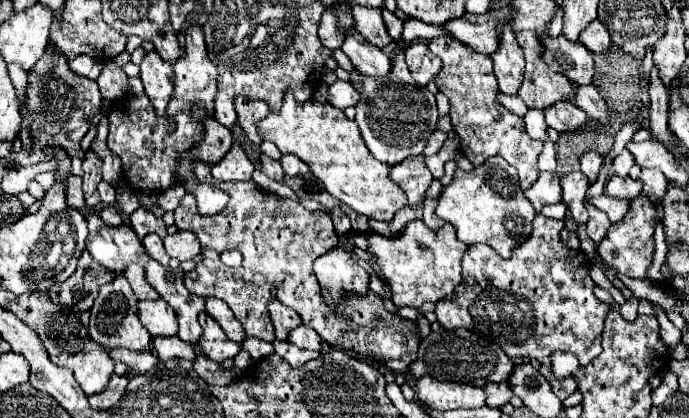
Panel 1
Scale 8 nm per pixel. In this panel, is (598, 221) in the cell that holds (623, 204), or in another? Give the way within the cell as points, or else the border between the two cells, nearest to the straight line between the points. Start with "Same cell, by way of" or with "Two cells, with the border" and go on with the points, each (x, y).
Two cells, with the border (589, 199), (589, 201), (594, 205), (594, 208), (598, 208), (598, 210), (604, 211), (607, 214), (608, 220), (612, 224)

